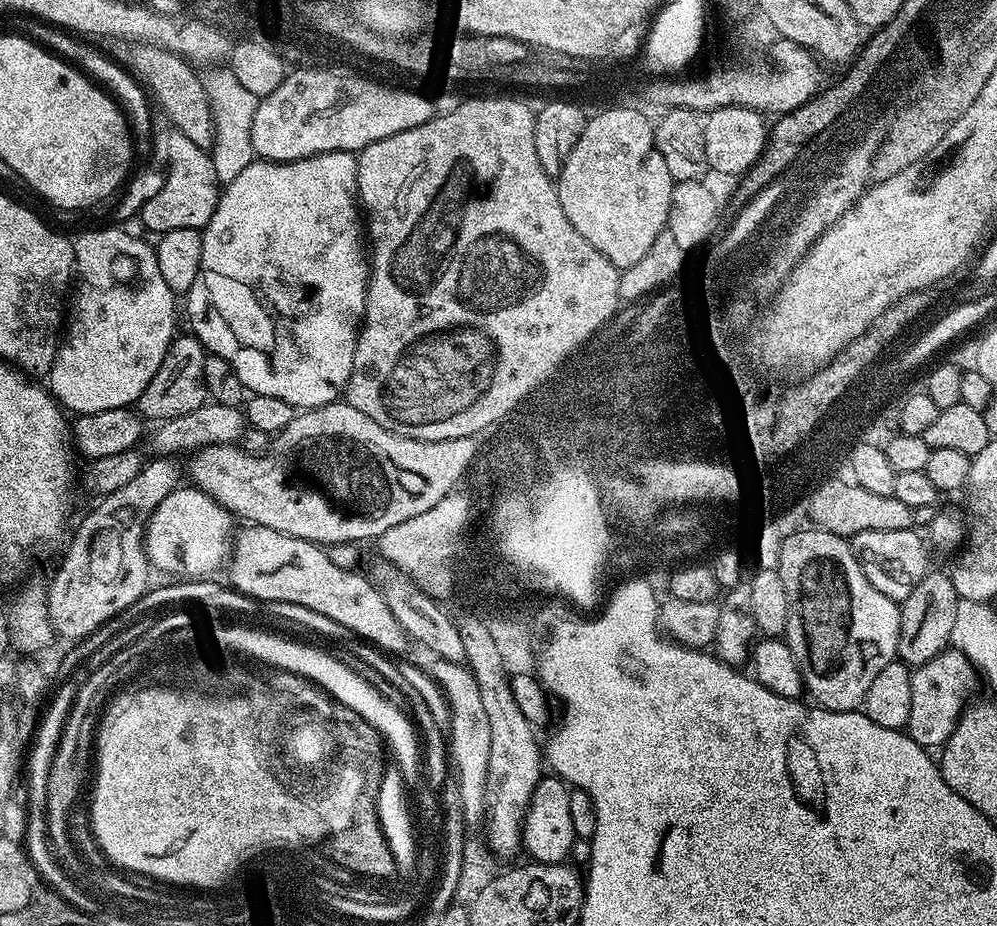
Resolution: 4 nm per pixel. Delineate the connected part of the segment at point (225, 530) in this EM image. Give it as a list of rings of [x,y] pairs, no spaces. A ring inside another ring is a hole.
[[[179,486],[173,489],[148,520],[144,548],[153,569],[177,572],[184,578],[206,578],[211,572],[227,565],[234,548],[233,513],[216,503],[201,488]],[[198,576],[198,577],[190,577]]]

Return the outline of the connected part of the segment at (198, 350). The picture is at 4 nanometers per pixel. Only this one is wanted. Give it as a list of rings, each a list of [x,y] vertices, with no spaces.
[[[180,334],[173,339],[166,350],[166,358],[162,358],[162,366],[158,366],[158,374],[150,378],[150,386],[142,390],[134,405],[145,421],[163,422],[170,418],[182,418],[182,414],[190,414],[190,410],[198,410],[198,406],[206,403],[209,395],[204,377],[205,355],[204,343],[197,336]]]

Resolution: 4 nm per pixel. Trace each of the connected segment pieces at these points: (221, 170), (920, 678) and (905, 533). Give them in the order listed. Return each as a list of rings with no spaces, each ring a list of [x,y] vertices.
[[[216,66],[211,69],[209,76],[203,77],[206,98],[210,102],[210,110],[216,127],[216,138],[212,141],[210,155],[214,162],[214,174],[219,178],[221,185],[234,182],[246,166],[250,166],[256,151],[250,142],[250,126],[254,126],[254,110],[258,98],[234,78],[231,67]]]
[[[947,647],[930,662],[915,665],[910,682],[910,718],[908,737],[929,750],[939,749],[956,729],[956,722],[969,707],[968,699],[978,684],[978,671],[957,648]]]
[[[862,530],[862,534],[851,537],[852,553],[862,566],[866,578],[870,578],[870,586],[874,590],[882,590],[886,598],[902,602],[922,582],[922,578],[930,571],[928,552],[924,549],[926,540],[919,531],[906,530]]]

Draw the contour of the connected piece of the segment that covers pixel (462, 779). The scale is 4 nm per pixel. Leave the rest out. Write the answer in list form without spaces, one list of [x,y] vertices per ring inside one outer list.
[[[416,646],[411,652],[410,660],[439,686],[446,701],[447,715],[448,712],[452,715],[452,764],[456,767],[453,769],[458,778],[458,794],[462,794],[462,814],[469,829],[479,829],[486,816],[482,799],[482,774],[487,773],[490,762],[490,722],[486,718],[486,710],[482,710],[478,682],[471,669],[463,663],[447,661],[434,650]]]

